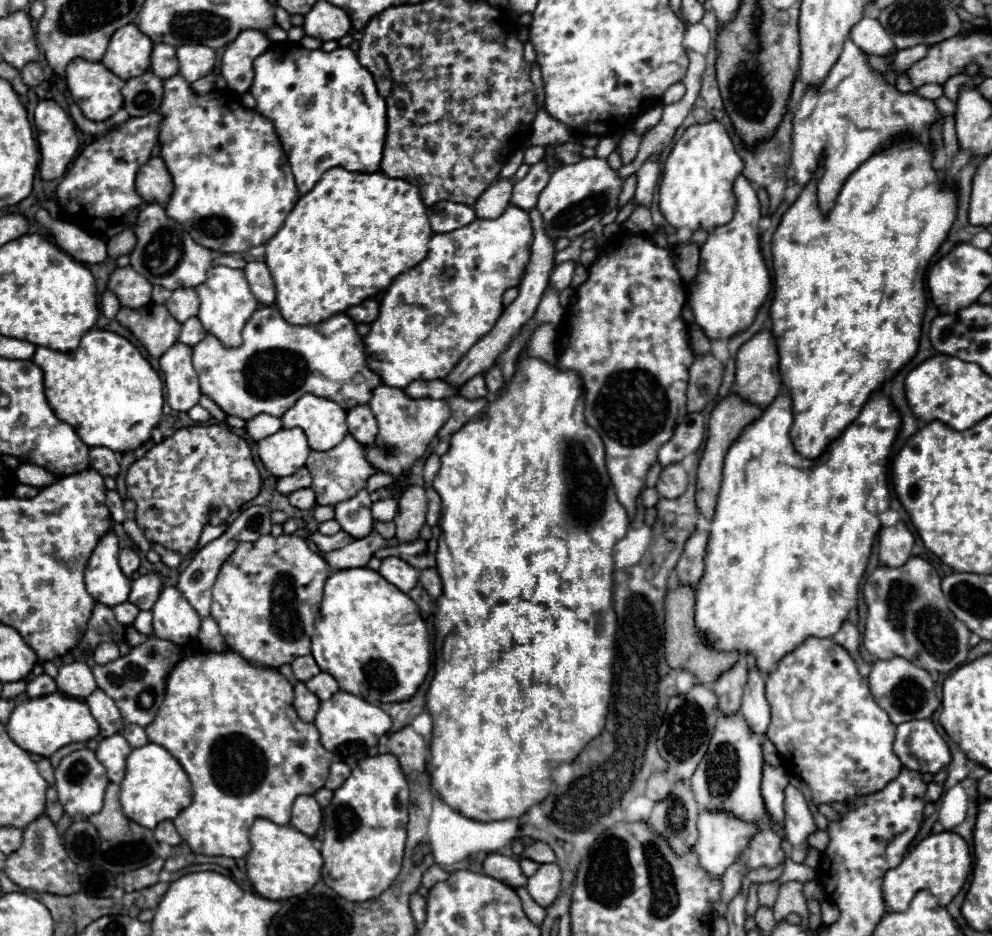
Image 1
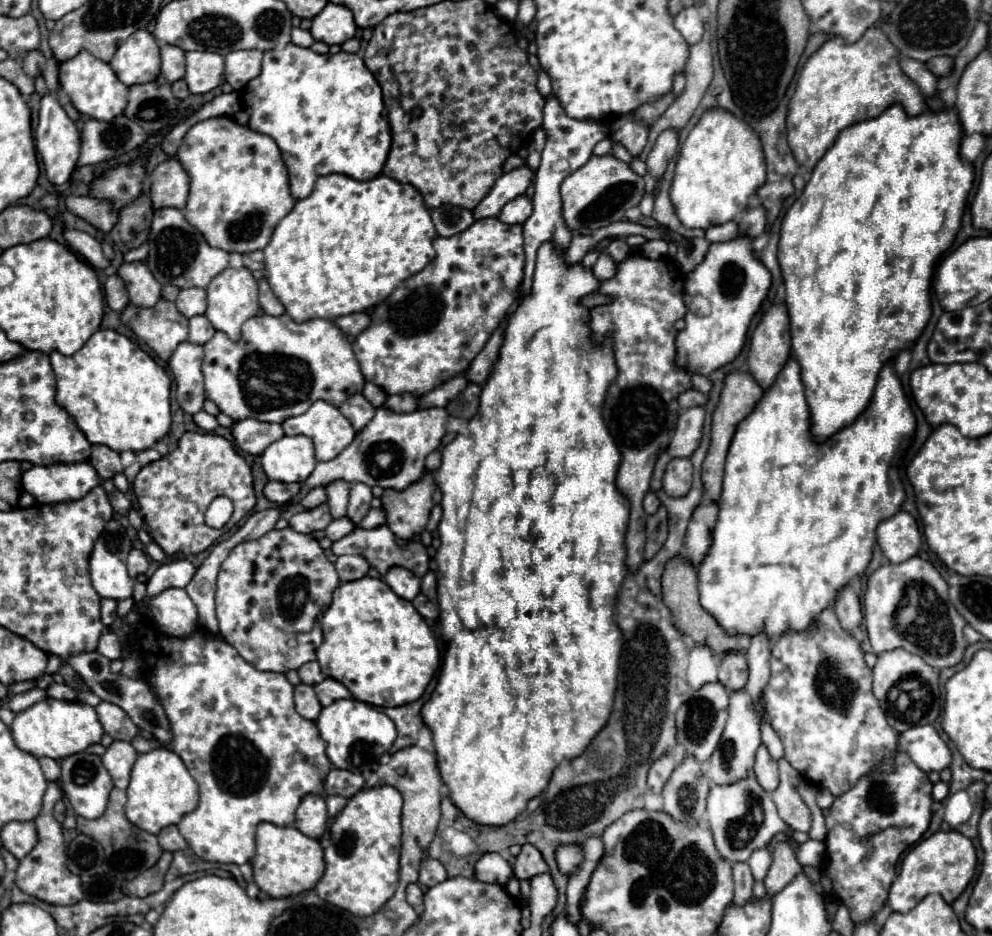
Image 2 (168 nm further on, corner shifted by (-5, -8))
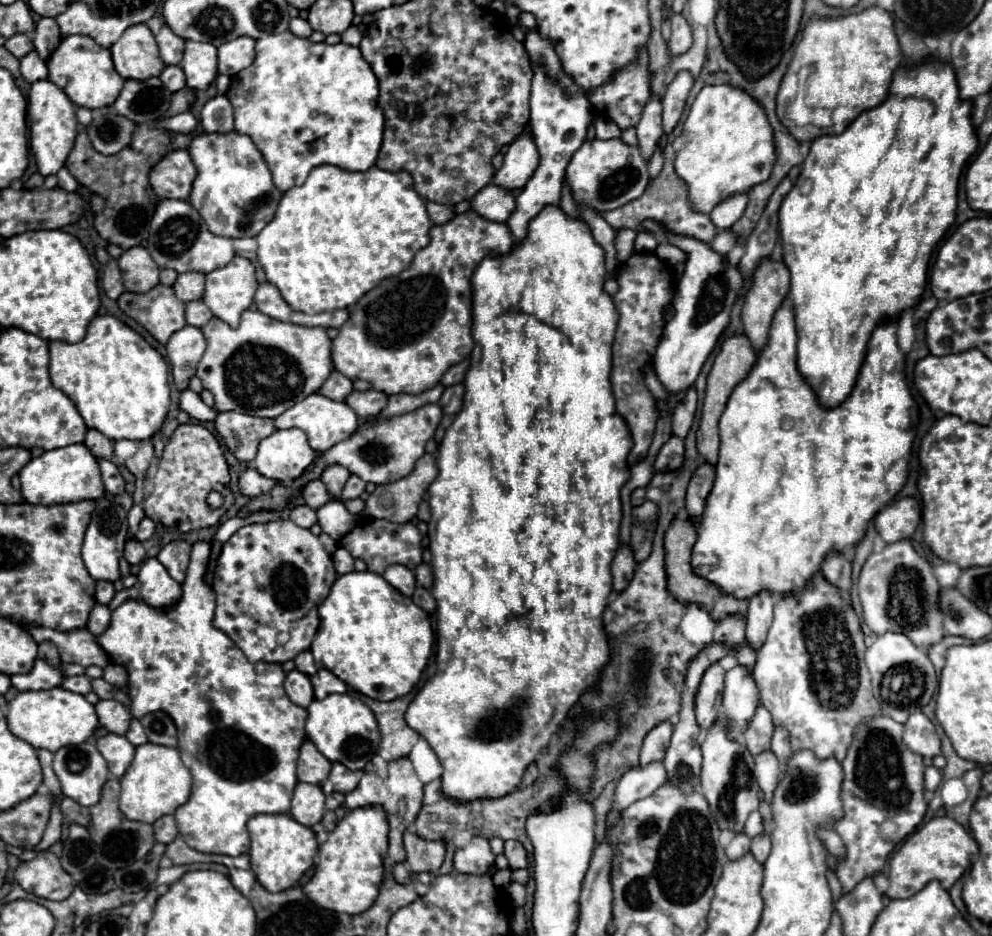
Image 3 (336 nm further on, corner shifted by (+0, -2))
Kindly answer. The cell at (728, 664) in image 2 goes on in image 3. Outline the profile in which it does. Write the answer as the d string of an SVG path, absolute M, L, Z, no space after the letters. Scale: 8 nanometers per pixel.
M729 614L717 622L715 642L725 642L727 646L737 646L745 642L745 618L741 614Z

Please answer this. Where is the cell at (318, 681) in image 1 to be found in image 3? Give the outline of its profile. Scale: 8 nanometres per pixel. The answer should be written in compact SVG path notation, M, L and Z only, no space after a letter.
M321 668L317 674L311 676L311 684L313 684L317 700L321 700L329 694L335 694L335 692L339 692L339 694L347 692L347 684L343 680L339 680L335 674L331 674L329 670L325 670L325 668Z

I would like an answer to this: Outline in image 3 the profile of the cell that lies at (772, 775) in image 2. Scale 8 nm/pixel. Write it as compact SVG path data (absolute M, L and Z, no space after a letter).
M757 706L755 716L749 720L745 732L743 732L743 742L749 748L753 756L761 754L763 750L771 748L771 734L773 734L773 720L771 714L767 712L765 706Z

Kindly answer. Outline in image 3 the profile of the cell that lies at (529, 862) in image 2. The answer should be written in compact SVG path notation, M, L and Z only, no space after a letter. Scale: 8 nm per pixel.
M505 840L503 854L509 860L509 868L511 870L527 868L527 852L525 852L525 848L517 840Z

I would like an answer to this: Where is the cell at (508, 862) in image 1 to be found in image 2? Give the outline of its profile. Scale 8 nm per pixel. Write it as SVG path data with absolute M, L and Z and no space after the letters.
M484 854L476 862L476 878L480 882L490 882L490 884L506 886L508 880L514 878L514 870L506 862L506 858L502 858L500 854Z

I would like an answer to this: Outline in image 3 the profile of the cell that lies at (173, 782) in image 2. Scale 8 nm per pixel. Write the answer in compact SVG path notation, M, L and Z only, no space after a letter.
M147 742L135 748L135 760L121 778L119 810L129 820L153 824L157 818L173 814L177 806L187 802L189 794L191 794L191 772L181 762L179 750Z

